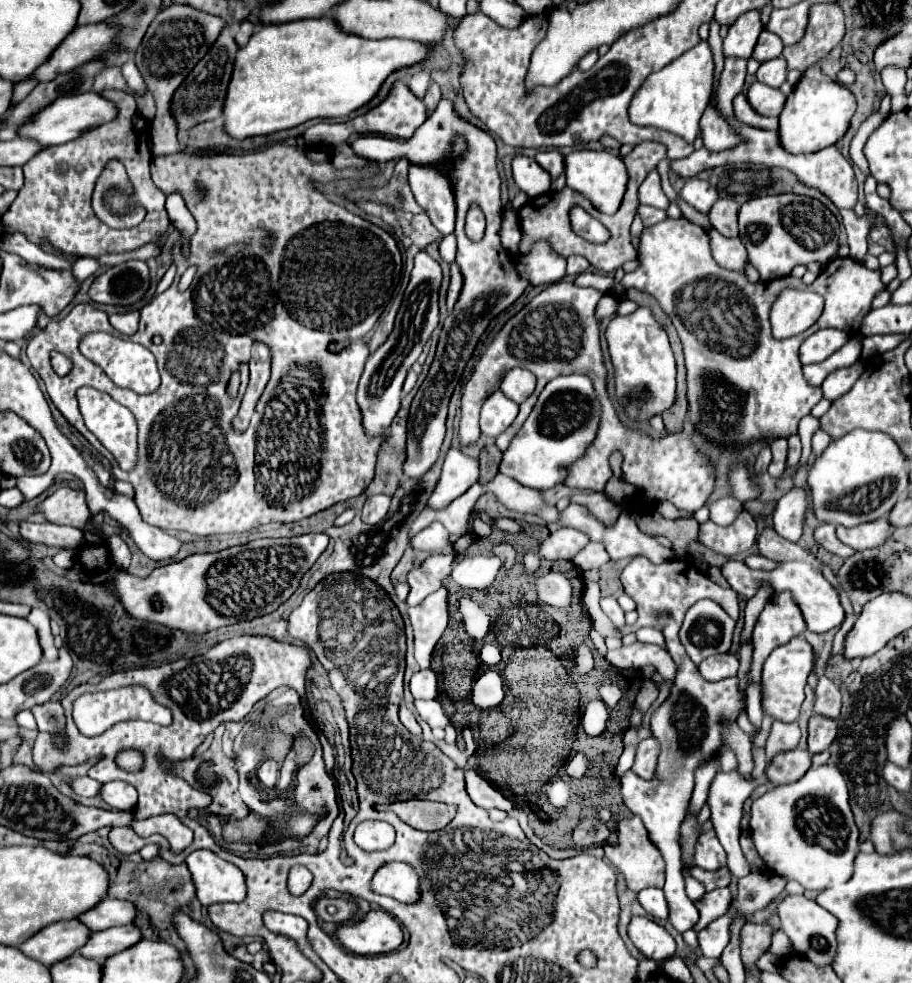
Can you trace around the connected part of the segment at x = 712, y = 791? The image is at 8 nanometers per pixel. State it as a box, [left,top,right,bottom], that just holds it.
[707,769,768,877]

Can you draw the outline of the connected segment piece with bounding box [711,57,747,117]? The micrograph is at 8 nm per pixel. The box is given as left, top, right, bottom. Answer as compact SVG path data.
M735 57L725 59L725 67L723 67L723 73L719 75L717 91L711 97L711 105L719 105L719 109L723 109L723 113L727 113L727 117L735 117L731 101L743 89L745 65L747 65L745 59L735 59Z

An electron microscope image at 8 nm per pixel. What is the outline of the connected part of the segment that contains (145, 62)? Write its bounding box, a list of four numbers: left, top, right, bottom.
[135,5,223,155]

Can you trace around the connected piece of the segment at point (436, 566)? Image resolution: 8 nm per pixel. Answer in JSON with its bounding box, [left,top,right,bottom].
[407,555,453,605]

